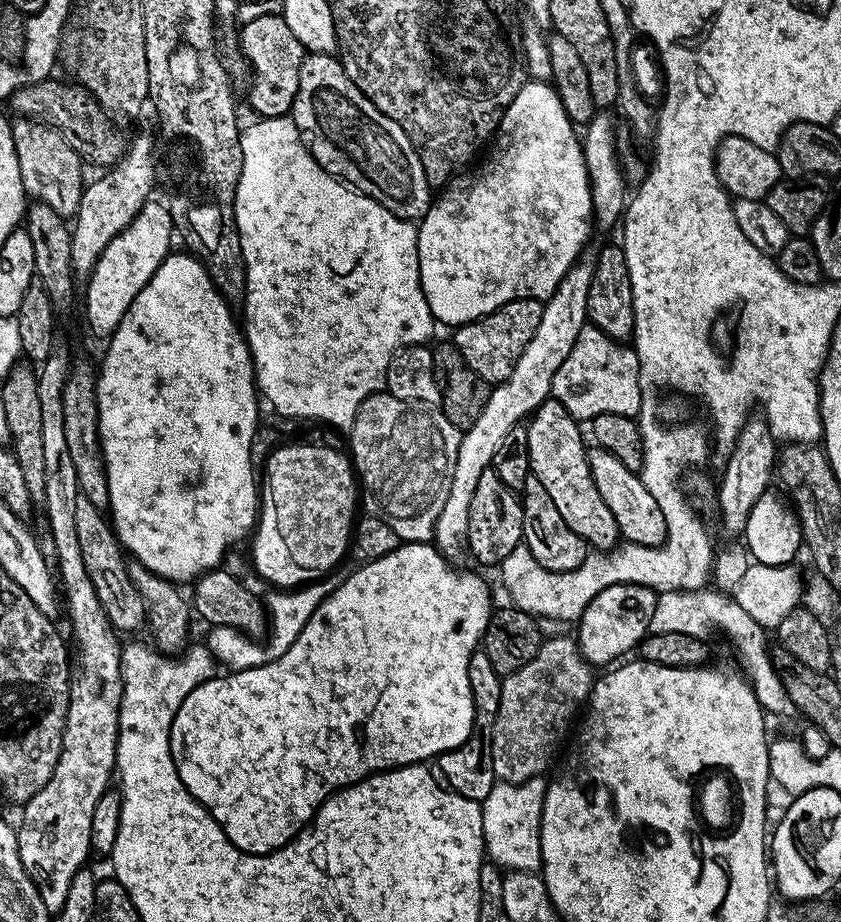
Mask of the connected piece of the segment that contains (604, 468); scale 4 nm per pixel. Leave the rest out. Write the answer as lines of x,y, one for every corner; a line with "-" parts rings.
593,447
588,454
590,474
594,478
594,486
598,486
598,494
602,494
602,502
610,506
610,514
614,514
614,522
618,522
621,537
629,544
658,548
666,538
666,518
662,510
658,510
658,502
654,502
654,494
646,490
639,475
630,470
614,454
604,448

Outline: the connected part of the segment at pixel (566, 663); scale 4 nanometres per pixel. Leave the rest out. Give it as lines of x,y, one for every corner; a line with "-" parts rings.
556,634
541,643
538,654
522,666
522,670
514,670
514,674
503,677
502,698
498,702
498,714
492,723
492,761
497,781
506,784
521,784
535,776
544,776
547,773
548,763
552,755
560,748
576,711
583,709
592,695
594,683
593,665
580,653
580,645
570,635

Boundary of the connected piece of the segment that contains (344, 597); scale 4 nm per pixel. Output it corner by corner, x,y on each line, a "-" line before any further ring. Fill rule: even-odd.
432,542
401,543
399,548
390,550
390,554
361,563
359,567
357,572
350,573
344,581
341,579
336,589
318,606
318,610
310,614
310,622
302,626
302,634
294,638
290,650
286,650
282,658
250,670
213,676
211,680
202,682
202,686
195,688
192,693
186,694
186,702
182,702
182,706
178,706
178,714
174,714
170,730
170,750
174,766
178,770
178,778
182,778
184,785
194,790
199,804
214,810
226,838
230,838
230,842
238,846
238,850
255,856
277,852
312,823
316,812
332,793
349,788
376,772
388,772
391,768
401,768
407,764
424,764
431,756
432,759
439,758
442,753
465,744
474,731
476,711
470,694
468,667
472,653
481,647
488,619
494,611
492,592
488,589
487,582
472,572
457,570

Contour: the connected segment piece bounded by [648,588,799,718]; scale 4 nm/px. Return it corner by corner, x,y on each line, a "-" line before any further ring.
714,588
701,589
698,592
664,591
659,593
648,632
684,633
696,639
705,639
706,632
714,628
722,630
740,655
740,664
744,667
742,675
754,690
754,698
758,698
760,707
765,713
784,718
796,718
799,712
786,694
784,684
776,672
772,652
766,644
767,631
763,623
757,617
749,616
727,593

